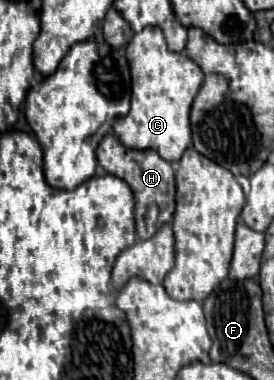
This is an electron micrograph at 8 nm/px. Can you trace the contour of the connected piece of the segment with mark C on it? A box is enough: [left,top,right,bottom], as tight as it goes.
[113,26,205,162]

